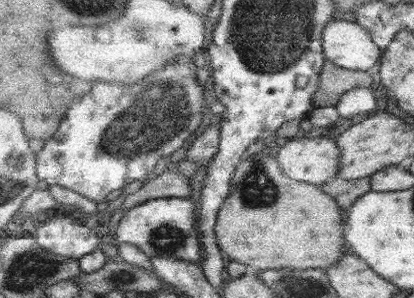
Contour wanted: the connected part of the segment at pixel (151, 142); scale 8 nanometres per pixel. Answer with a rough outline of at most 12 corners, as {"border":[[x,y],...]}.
{"border":[[181,56],[95,82],[37,172],[95,203],[153,173],[203,122]]}

